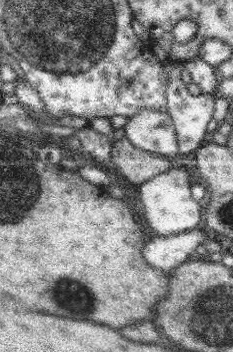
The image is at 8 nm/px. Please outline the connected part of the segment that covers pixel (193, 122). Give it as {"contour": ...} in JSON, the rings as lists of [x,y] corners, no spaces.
{"contour":[[[173,62],[175,68],[168,75],[168,83],[166,90],[167,113],[173,120],[175,126],[176,140],[178,144],[179,154],[189,154],[197,148],[203,146],[205,142],[205,134],[207,134],[208,124],[213,119],[215,110],[215,94],[201,94],[194,96],[187,90],[188,80],[182,77],[184,69],[178,67],[178,63]]]}

